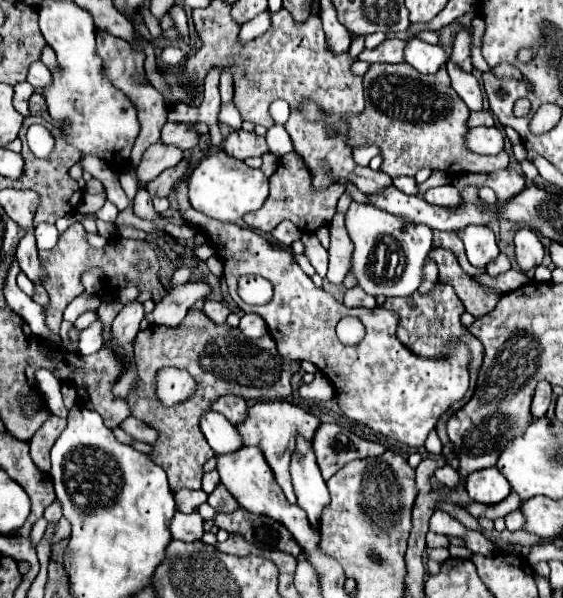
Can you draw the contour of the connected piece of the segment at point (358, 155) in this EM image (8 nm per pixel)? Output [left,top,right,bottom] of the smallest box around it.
[353,147,377,167]

